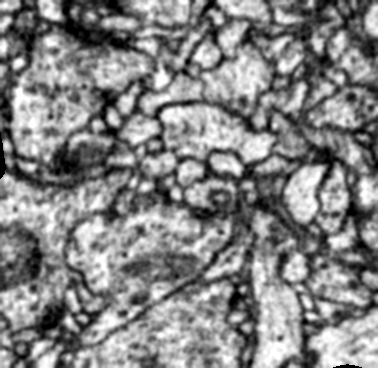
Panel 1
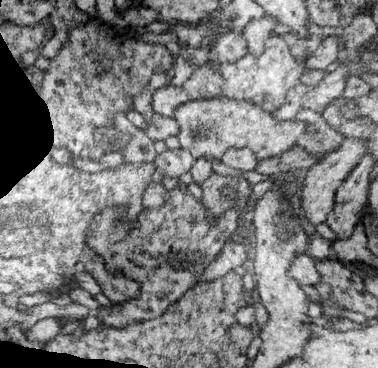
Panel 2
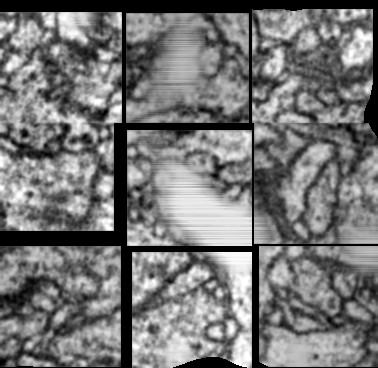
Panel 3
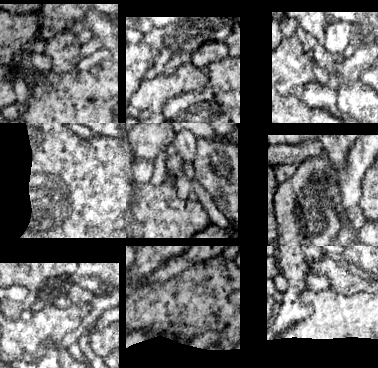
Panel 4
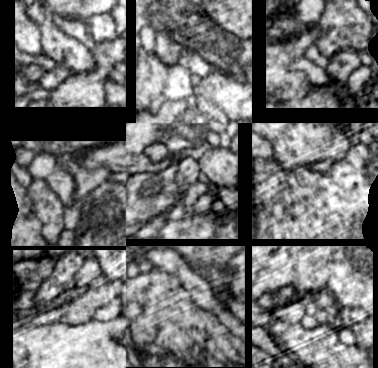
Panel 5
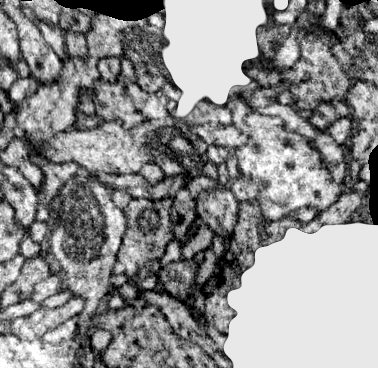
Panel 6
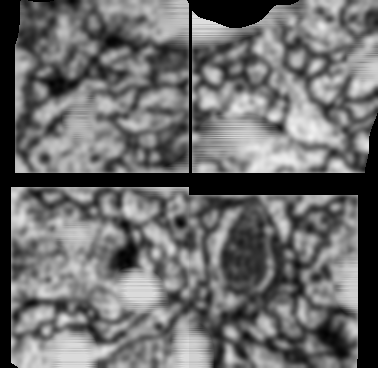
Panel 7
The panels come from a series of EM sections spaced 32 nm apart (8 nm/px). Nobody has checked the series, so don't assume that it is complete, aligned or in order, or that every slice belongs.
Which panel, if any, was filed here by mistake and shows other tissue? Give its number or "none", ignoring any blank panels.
none

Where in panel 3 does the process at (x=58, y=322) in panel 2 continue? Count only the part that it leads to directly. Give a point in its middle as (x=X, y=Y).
(x=11, y=350)

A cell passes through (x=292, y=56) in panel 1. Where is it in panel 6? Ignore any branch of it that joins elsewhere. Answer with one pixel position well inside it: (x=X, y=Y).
(x=75, y=43)

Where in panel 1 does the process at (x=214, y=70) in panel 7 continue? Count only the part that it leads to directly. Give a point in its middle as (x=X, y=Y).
(x=236, y=31)

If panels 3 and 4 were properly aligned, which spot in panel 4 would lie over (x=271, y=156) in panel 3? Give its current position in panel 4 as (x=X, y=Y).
(x=323, y=144)

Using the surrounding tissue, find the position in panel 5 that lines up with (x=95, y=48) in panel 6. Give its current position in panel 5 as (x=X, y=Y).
(x=120, y=18)

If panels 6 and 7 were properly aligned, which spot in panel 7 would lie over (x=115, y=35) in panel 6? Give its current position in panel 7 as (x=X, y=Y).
(x=256, y=34)

